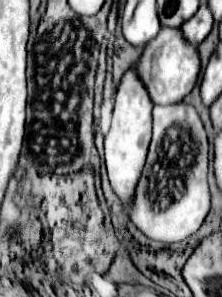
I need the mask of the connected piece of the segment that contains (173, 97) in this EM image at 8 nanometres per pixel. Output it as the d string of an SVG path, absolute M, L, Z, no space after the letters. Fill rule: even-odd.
M162 27L160 29L160 37L156 37L154 41L150 41L144 47L142 57L136 63L136 69L140 73L140 79L148 87L150 99L156 105L178 103L192 91L192 87L198 81L198 73L200 73L198 47L190 45L182 37L182 29L166 29L166 27Z

